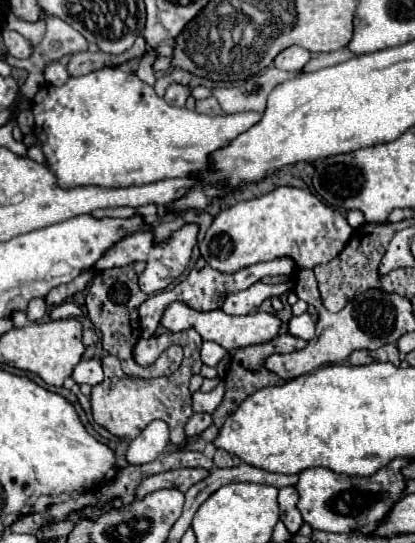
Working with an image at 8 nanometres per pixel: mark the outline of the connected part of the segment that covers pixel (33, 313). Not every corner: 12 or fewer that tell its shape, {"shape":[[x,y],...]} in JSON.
{"shape":[[43,298],[29,302],[25,310],[29,322],[43,318],[47,310]]}

